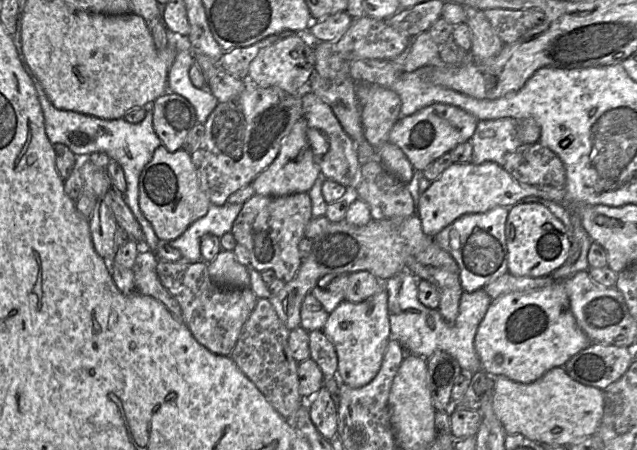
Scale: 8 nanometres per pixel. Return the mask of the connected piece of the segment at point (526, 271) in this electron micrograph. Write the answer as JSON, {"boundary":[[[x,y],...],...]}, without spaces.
{"boundary":[[[520,201],[509,208],[506,220],[507,269],[519,277],[545,277],[566,263],[571,246],[570,232],[544,205]]]}

